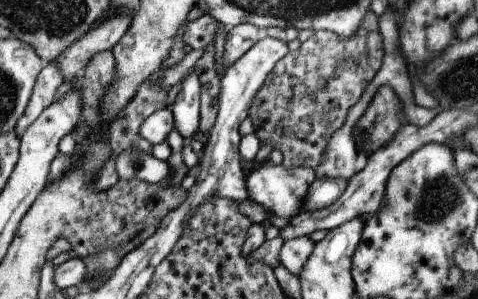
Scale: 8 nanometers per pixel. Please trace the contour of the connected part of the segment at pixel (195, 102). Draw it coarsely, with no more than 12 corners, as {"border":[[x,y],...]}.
{"border":[[191,72],[170,108],[187,141],[200,132],[200,81]]}

